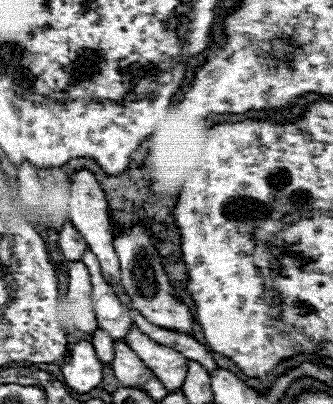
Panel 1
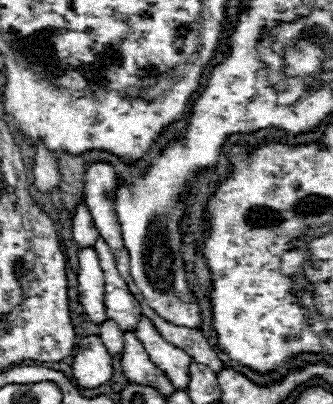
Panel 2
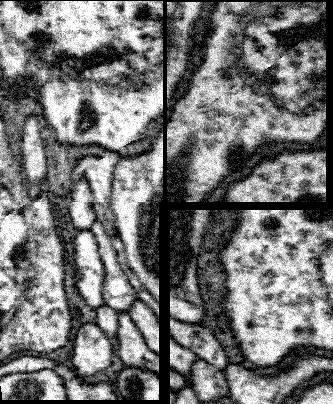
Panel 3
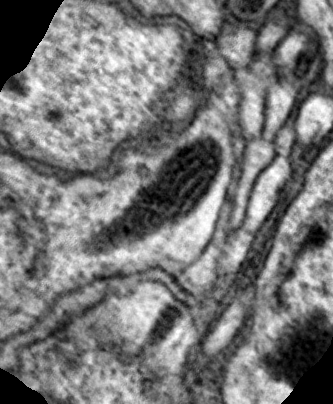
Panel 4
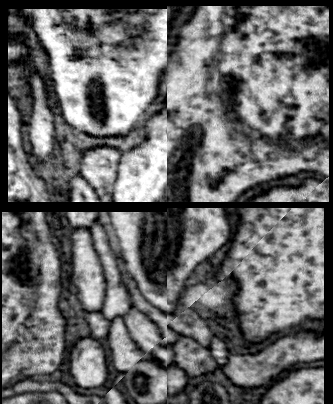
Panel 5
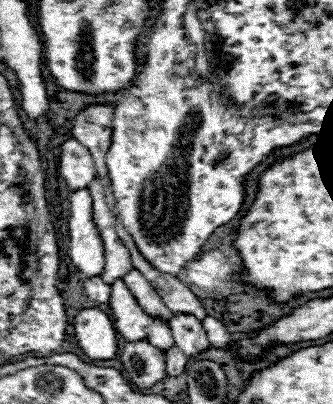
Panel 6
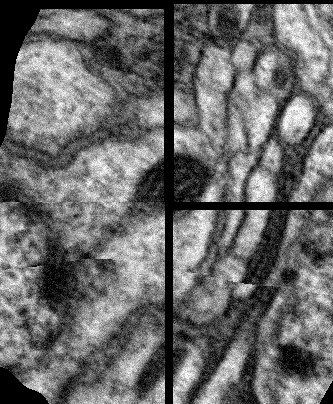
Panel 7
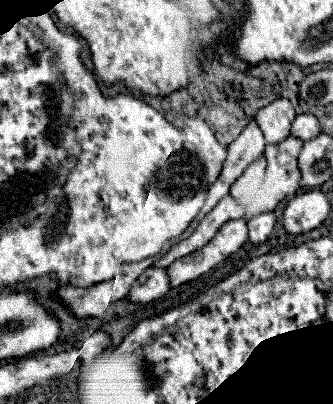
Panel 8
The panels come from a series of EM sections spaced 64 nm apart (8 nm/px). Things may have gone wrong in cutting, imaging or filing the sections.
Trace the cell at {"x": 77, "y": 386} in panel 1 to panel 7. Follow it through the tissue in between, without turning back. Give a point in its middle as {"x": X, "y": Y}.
{"x": 295, "y": 118}

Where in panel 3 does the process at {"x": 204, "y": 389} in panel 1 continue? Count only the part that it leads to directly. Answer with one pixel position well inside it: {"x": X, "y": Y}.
{"x": 210, "y": 385}

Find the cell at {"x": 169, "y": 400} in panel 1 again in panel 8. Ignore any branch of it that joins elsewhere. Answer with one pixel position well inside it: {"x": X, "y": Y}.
{"x": 307, "y": 125}

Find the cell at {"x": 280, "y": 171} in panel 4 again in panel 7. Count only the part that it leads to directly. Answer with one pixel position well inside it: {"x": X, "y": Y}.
{"x": 261, "y": 189}

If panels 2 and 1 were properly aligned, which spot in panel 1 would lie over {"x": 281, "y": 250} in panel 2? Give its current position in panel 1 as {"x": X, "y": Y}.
{"x": 268, "y": 245}

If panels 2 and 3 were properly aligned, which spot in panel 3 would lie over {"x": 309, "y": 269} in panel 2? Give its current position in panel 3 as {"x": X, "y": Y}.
{"x": 317, "y": 273}

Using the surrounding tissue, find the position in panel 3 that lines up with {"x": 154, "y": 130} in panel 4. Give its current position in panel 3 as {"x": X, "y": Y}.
{"x": 226, "y": 258}

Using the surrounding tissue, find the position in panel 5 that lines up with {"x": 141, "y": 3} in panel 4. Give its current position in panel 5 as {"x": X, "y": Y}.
{"x": 296, "y": 351}

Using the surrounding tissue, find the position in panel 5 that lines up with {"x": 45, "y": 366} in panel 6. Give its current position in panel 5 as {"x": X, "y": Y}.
{"x": 42, "y": 392}

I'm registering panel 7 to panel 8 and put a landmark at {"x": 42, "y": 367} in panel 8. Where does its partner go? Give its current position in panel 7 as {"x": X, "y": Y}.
{"x": 204, "y": 396}

